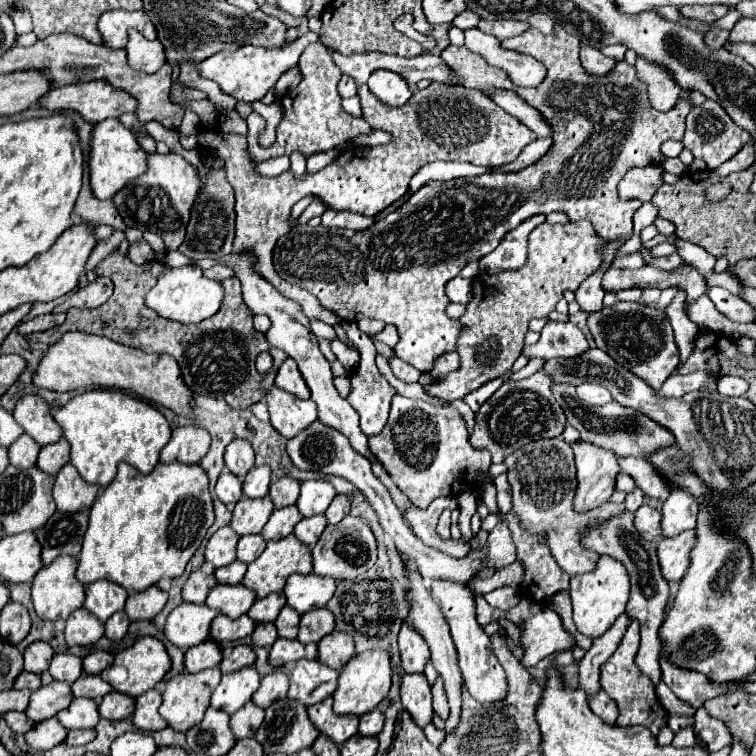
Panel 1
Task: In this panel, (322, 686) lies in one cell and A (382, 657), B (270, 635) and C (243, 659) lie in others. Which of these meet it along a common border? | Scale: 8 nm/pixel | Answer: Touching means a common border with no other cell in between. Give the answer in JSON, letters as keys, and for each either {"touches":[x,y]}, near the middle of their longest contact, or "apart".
{"A":{"touches":[337,683]},"B":"apart","C":"apart"}

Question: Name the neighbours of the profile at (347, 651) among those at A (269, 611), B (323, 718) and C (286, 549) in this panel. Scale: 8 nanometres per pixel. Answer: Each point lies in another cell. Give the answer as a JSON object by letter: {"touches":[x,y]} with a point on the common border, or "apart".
{"A":"apart","B":"apart","C":"apart"}

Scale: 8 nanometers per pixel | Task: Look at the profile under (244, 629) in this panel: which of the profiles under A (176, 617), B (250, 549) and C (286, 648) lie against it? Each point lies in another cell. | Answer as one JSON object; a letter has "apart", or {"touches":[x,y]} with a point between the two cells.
{"A":{"touches":[211,624]},"B":"apart","C":"apart"}

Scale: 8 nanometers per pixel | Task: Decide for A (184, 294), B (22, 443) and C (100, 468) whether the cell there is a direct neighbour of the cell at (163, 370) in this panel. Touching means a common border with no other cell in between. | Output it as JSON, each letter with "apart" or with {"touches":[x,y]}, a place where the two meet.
{"A":"apart","B":"apart","C":{"touches":[122,391]}}

